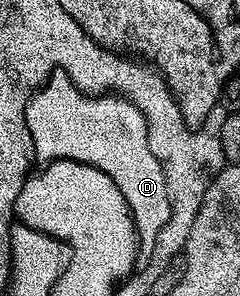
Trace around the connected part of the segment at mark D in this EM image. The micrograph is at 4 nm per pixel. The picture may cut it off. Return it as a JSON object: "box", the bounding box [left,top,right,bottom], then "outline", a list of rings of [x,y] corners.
{"box":[21,75,172,223],"outline":[[[49,75],[35,103],[49,111],[57,107],[58,115],[26,114],[21,127],[29,135],[29,163],[25,163],[21,183],[29,185],[45,175],[43,169],[57,165],[85,167],[109,179],[121,195],[127,213],[137,215],[139,223],[169,223],[172,196],[169,196],[165,155],[153,151],[153,143],[149,143],[149,119],[145,119],[145,111],[129,95],[121,95],[121,87],[101,87],[101,91],[90,96],[62,75]]]}

